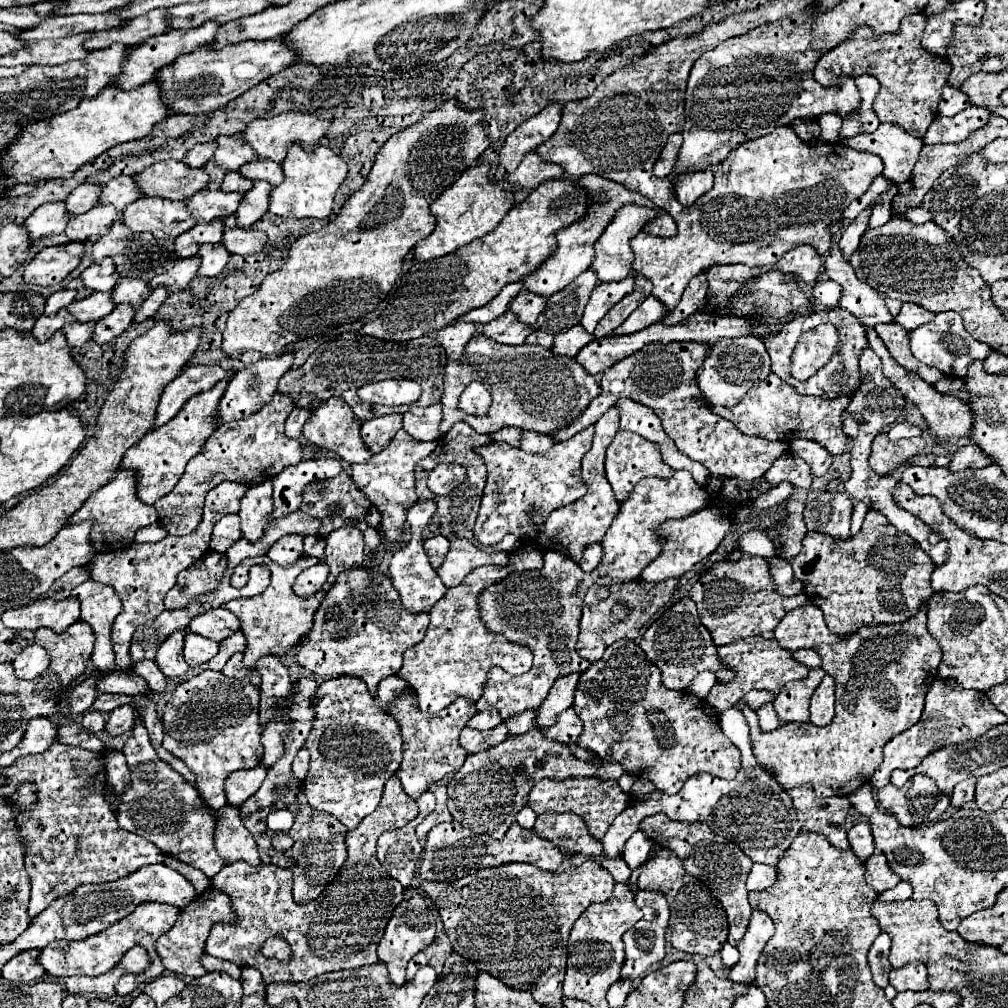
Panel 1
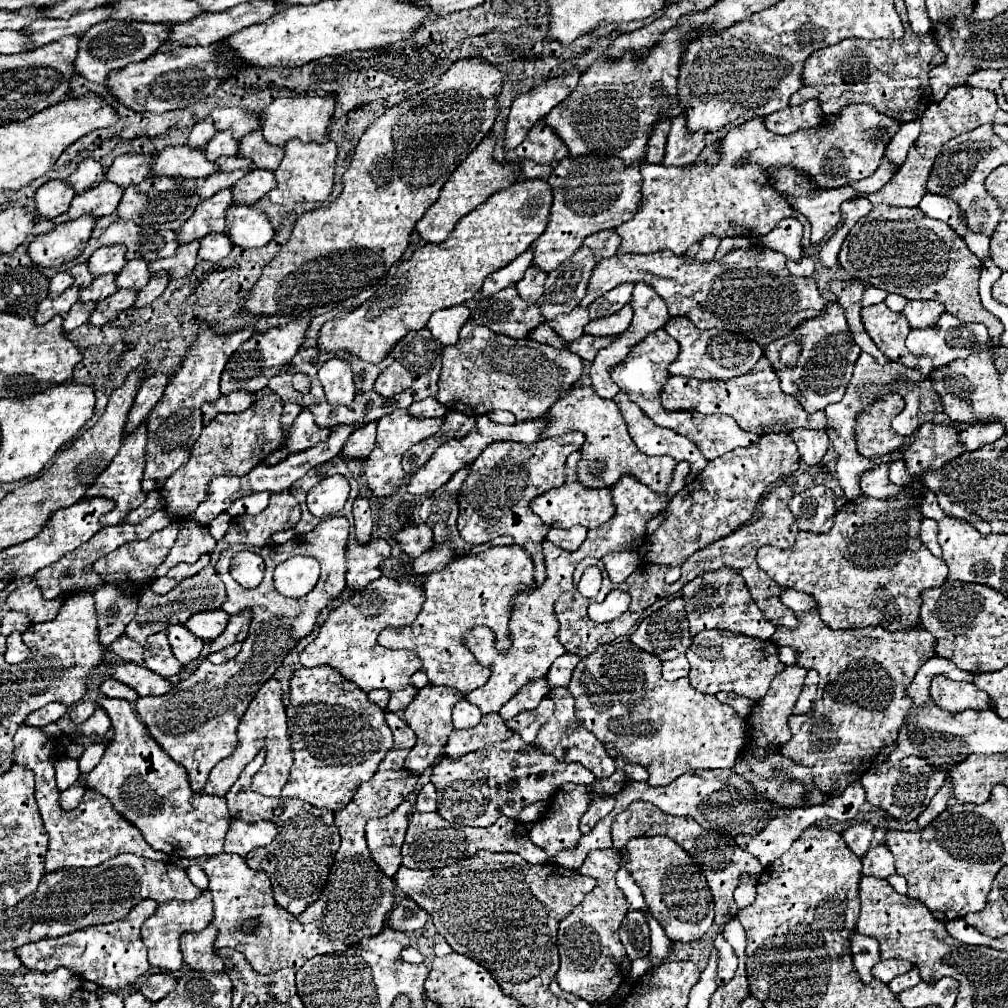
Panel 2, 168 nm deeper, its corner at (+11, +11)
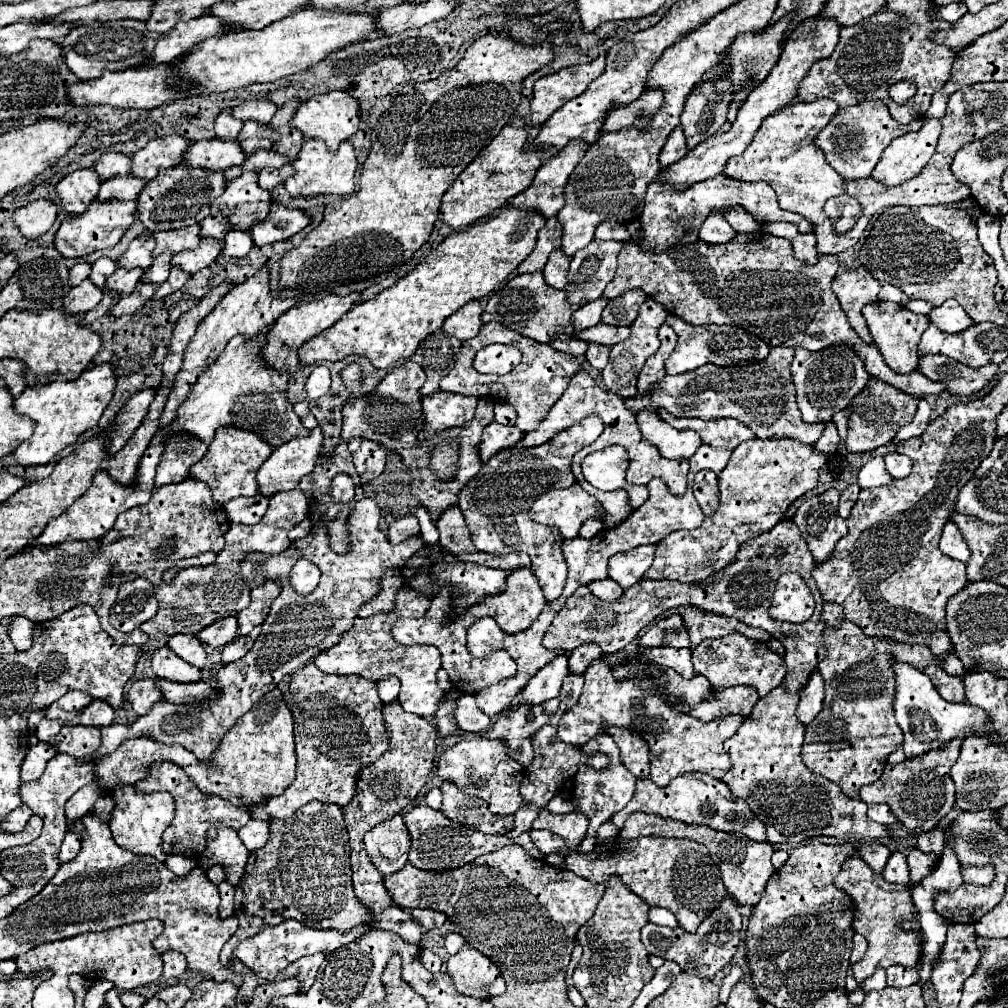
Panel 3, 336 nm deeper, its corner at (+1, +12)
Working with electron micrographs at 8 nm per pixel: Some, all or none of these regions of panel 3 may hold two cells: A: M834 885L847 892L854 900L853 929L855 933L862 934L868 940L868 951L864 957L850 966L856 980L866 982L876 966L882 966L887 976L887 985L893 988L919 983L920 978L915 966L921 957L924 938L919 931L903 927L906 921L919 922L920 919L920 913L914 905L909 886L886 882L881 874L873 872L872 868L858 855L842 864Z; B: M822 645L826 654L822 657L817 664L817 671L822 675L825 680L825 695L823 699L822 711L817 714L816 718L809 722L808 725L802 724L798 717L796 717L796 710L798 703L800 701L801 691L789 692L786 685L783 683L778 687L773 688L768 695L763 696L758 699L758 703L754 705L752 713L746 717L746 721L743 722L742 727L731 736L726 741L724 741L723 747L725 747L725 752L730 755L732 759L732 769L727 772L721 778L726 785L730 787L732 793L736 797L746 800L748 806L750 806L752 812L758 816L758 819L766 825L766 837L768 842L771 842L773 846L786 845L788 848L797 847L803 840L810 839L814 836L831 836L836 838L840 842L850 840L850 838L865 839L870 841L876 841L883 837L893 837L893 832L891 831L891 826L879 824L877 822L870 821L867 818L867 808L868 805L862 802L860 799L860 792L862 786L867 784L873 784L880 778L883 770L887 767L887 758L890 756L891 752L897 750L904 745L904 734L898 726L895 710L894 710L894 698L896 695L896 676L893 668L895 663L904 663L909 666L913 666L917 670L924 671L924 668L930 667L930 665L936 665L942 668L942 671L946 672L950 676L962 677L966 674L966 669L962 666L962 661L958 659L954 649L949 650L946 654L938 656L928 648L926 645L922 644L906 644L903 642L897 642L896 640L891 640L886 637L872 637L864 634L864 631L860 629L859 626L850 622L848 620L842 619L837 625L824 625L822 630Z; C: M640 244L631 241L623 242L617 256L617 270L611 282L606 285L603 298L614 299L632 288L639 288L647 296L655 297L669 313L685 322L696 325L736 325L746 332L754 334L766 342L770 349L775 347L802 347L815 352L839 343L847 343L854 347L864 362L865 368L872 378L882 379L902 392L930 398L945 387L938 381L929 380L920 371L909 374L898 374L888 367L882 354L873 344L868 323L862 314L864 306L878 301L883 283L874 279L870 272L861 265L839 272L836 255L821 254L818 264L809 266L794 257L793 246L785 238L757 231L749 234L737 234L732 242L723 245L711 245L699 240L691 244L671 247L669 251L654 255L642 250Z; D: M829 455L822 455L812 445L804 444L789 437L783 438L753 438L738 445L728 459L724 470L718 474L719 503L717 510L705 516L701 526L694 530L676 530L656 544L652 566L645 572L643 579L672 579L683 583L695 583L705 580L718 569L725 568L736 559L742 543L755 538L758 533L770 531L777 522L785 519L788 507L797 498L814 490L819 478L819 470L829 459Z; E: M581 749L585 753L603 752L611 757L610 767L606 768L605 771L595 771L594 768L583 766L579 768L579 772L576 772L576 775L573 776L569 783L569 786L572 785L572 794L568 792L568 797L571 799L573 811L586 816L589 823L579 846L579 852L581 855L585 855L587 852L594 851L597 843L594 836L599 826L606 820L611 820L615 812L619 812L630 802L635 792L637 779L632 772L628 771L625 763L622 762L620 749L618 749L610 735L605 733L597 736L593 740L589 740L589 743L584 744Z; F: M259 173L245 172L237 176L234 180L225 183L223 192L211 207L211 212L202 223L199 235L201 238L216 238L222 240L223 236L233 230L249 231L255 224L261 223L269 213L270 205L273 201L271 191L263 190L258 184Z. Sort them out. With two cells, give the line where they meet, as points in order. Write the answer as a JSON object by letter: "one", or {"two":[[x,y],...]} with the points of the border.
{"A":{"two":[[914,967],[894,963],[884,968]]},"B":{"two":[[805,725],[800,750],[803,763],[815,773],[833,781],[849,797],[858,799]]},"C":{"two":[[836,276],[831,280],[830,287],[847,322],[863,341],[872,344]]},"D":"one","E":"one","F":"one"}

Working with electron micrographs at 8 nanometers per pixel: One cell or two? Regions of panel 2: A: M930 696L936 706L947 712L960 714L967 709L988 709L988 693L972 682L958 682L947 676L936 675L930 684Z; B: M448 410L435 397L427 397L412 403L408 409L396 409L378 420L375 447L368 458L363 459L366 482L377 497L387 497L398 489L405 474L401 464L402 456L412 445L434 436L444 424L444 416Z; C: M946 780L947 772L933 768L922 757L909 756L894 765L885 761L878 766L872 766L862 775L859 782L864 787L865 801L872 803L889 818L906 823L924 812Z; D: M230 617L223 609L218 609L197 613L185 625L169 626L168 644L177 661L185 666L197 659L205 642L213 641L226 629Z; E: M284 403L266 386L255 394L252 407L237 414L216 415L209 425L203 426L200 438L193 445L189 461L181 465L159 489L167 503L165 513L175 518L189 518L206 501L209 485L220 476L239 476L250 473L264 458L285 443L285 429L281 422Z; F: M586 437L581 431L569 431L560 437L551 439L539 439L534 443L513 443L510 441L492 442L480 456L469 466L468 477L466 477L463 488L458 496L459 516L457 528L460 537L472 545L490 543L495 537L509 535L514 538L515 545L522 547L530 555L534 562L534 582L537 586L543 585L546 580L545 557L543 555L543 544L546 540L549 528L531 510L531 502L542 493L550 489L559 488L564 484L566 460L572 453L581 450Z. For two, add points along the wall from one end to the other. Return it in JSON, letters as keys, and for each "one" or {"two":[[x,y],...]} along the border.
{"A":"one","B":{"two":[[406,410],[418,417],[443,417]]},"C":"one","D":{"two":[[185,625],[194,635],[204,642]]},"E":"one","F":"one"}

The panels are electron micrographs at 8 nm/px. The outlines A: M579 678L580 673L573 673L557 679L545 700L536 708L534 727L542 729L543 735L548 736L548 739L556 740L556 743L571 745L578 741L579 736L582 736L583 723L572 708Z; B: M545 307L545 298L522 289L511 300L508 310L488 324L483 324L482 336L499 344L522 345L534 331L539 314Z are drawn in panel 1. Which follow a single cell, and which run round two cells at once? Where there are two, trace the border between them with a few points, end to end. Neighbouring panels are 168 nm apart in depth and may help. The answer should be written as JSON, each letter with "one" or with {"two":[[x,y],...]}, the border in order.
{"A":{"two":[[571,707],[567,707],[551,725],[541,728]]},"B":{"two":[[508,309],[517,316],[520,322],[530,324],[534,328]]}}

